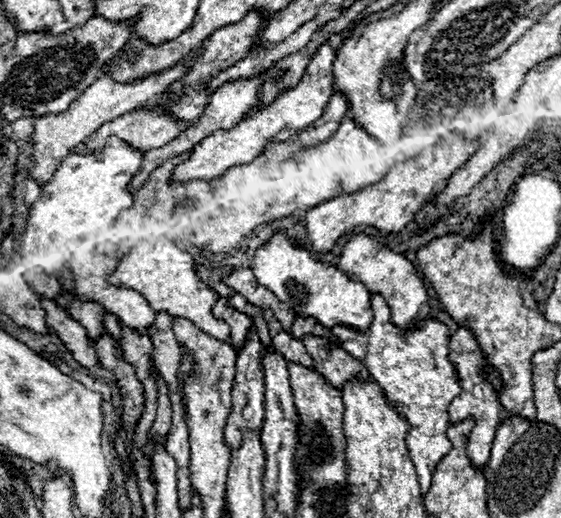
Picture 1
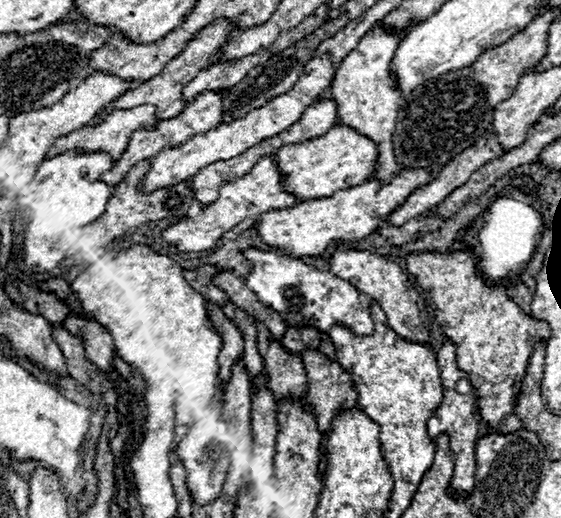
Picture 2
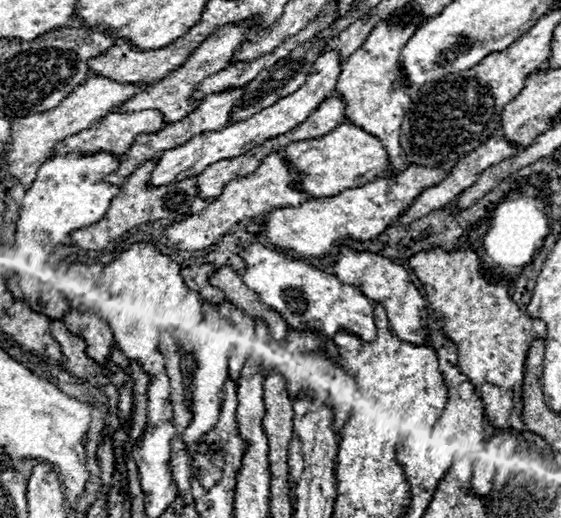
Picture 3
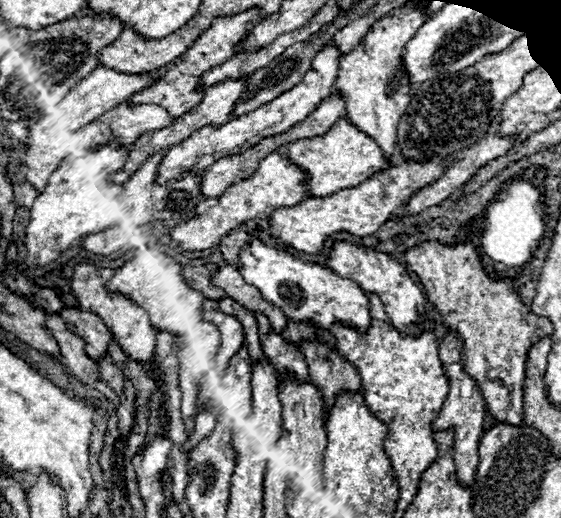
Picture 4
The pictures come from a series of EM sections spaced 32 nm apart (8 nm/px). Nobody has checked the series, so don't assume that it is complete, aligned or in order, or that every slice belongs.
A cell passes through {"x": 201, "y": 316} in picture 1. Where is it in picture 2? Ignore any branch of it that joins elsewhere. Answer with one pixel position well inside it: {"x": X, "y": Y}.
{"x": 156, "y": 285}

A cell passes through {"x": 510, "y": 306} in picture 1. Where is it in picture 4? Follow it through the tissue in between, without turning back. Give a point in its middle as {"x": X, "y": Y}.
{"x": 497, "y": 330}

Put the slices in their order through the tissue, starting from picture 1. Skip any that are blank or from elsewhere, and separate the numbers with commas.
1, 4, 3, 2

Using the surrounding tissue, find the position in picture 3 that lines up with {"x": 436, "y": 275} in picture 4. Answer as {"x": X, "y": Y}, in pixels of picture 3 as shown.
{"x": 438, "y": 278}

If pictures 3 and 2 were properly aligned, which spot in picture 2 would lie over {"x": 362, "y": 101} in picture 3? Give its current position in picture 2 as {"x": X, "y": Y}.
{"x": 357, "y": 101}

